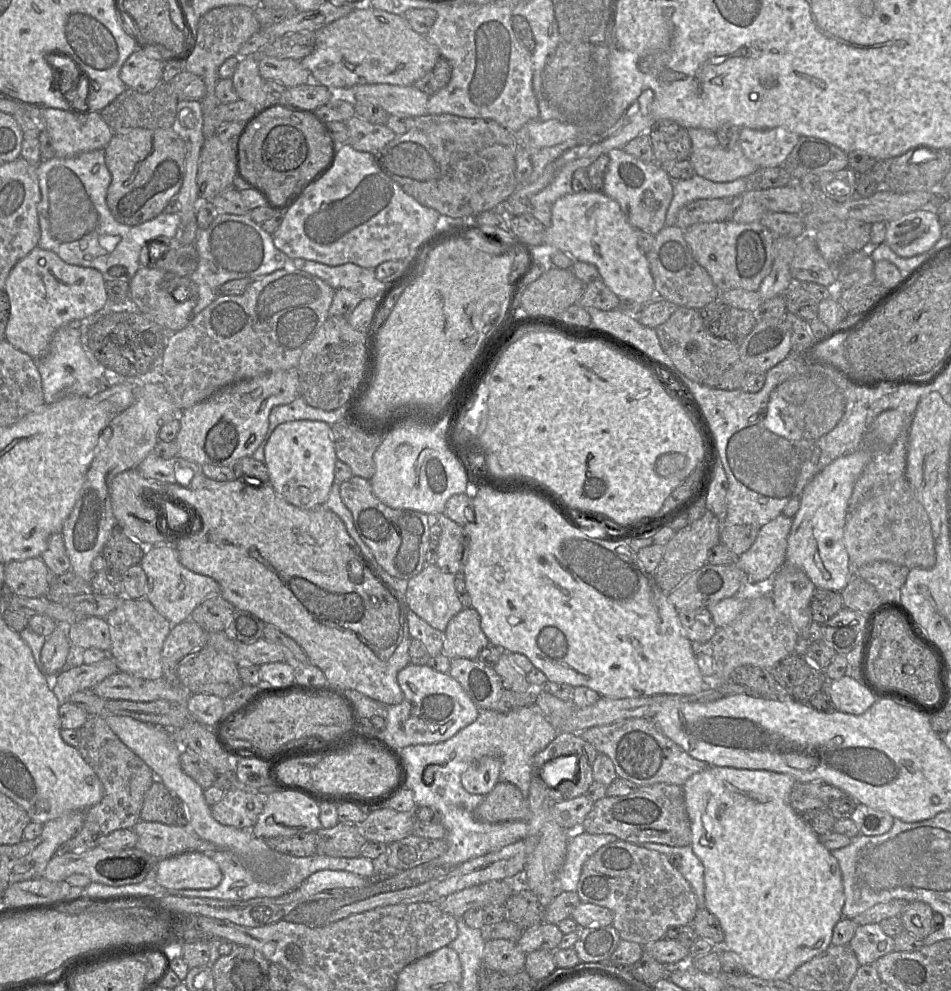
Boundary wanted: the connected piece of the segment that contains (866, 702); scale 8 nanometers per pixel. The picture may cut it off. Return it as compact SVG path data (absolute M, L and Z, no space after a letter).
M845 675L827 683L823 690L830 694L836 710L853 715L865 713L876 701L860 680Z

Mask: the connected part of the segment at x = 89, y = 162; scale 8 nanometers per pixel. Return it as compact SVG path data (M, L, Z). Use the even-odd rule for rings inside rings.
M94 150L71 158L53 157L41 161L37 167L41 199L37 206L40 239L38 247L56 253L64 262L95 268L102 273L105 280L110 279L108 270L113 266L123 266L129 278L133 278L140 267L139 257L142 248L159 238L176 236L181 217L179 213L167 214L162 212L155 218L136 226L119 223L111 214L106 195L111 183L111 174L105 163L104 150Z

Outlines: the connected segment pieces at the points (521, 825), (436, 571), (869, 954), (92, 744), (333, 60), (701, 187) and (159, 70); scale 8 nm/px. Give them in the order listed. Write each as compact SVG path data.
M459 787L456 791L466 803L466 813L455 814L450 812L449 821L446 823L441 816L441 824L446 830L445 840L448 845L447 851L440 857L431 860L430 865L452 865L458 866L470 859L485 855L489 852L497 851L504 846L524 840L528 834L528 825L526 821L507 821L499 823L481 823L474 820L473 810L484 800L485 795L470 794L465 788Z
M427 564L422 571L408 580L405 592L406 606L430 626L444 633L450 619L463 609L454 585L455 575L442 572L435 564Z
M878 923L859 925L849 942L860 965L874 964L894 949L894 939L884 933Z
M89 716L78 732L80 741L77 750L98 776L104 795L98 804L85 810L85 823L81 830L59 846L67 846L69 852L97 847L102 837L115 830L133 829L141 820L145 794L157 779L151 768L110 729L104 717Z
M365 5L362 7L355 7L349 14L331 22L330 24L315 31L316 44L313 52L300 60L301 65L309 70L311 73L312 81L328 87L334 92L344 92L345 90L362 84L393 84L403 86L413 86L413 83L422 78L435 66L438 59L441 57L440 51L436 45L430 42L425 36L416 32L404 18L403 15L397 15L385 10L380 10L371 5Z
M697 174L689 179L671 179L671 181L673 198L666 212L665 226L675 226L679 210L694 200L732 198L748 189L744 178L731 182L715 182Z
M135 50L122 65L120 78L127 88L147 93L162 81L163 68L159 60Z

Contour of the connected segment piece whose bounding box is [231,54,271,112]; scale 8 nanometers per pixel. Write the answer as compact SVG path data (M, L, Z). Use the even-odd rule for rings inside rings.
M257 54L241 58L231 79L240 100L248 102L258 112L271 106L259 73Z

